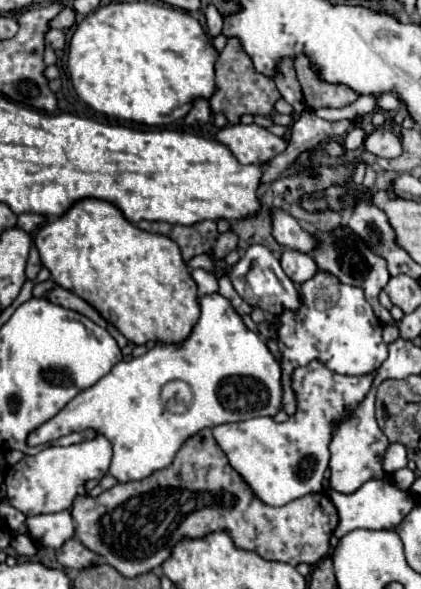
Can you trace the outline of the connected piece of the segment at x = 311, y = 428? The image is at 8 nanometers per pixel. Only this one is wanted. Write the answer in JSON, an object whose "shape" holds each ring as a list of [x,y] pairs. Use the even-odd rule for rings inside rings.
{"shape":[[[311,361],[293,373],[293,389],[299,399],[297,413],[285,423],[277,423],[271,417],[255,417],[239,423],[225,423],[213,427],[213,437],[227,455],[231,467],[245,479],[253,493],[267,505],[287,505],[303,495],[319,493],[323,489],[323,473],[329,465],[329,441],[331,441],[331,421],[353,409],[369,391],[375,373],[365,377],[345,377],[329,371],[321,361]]]}

